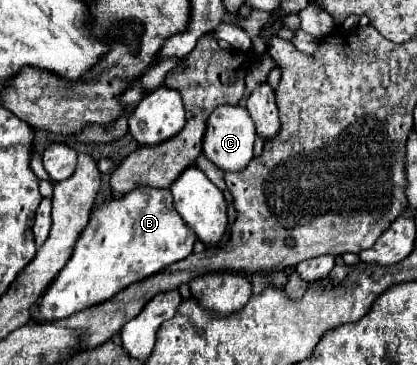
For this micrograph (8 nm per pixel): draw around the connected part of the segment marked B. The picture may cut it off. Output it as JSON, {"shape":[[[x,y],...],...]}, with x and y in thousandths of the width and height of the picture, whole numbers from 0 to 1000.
{"shape":[[[350,510],[350,515],[317,521],[293,542],[264,542],[249,553],[249,564],[221,581],[216,608],[192,641],[163,723],[134,756],[125,784],[110,795],[91,866],[96,877],[139,877],[139,871],[173,866],[177,855],[192,855],[197,844],[211,844],[221,833],[240,833],[269,816],[278,800],[297,795],[302,784],[321,778],[326,767],[345,767],[393,740],[398,729],[446,707],[460,690],[465,663],[470,663],[470,641],[460,636],[460,625],[451,625],[451,614],[441,614],[432,586],[417,575],[408,521],[374,521]]]}

